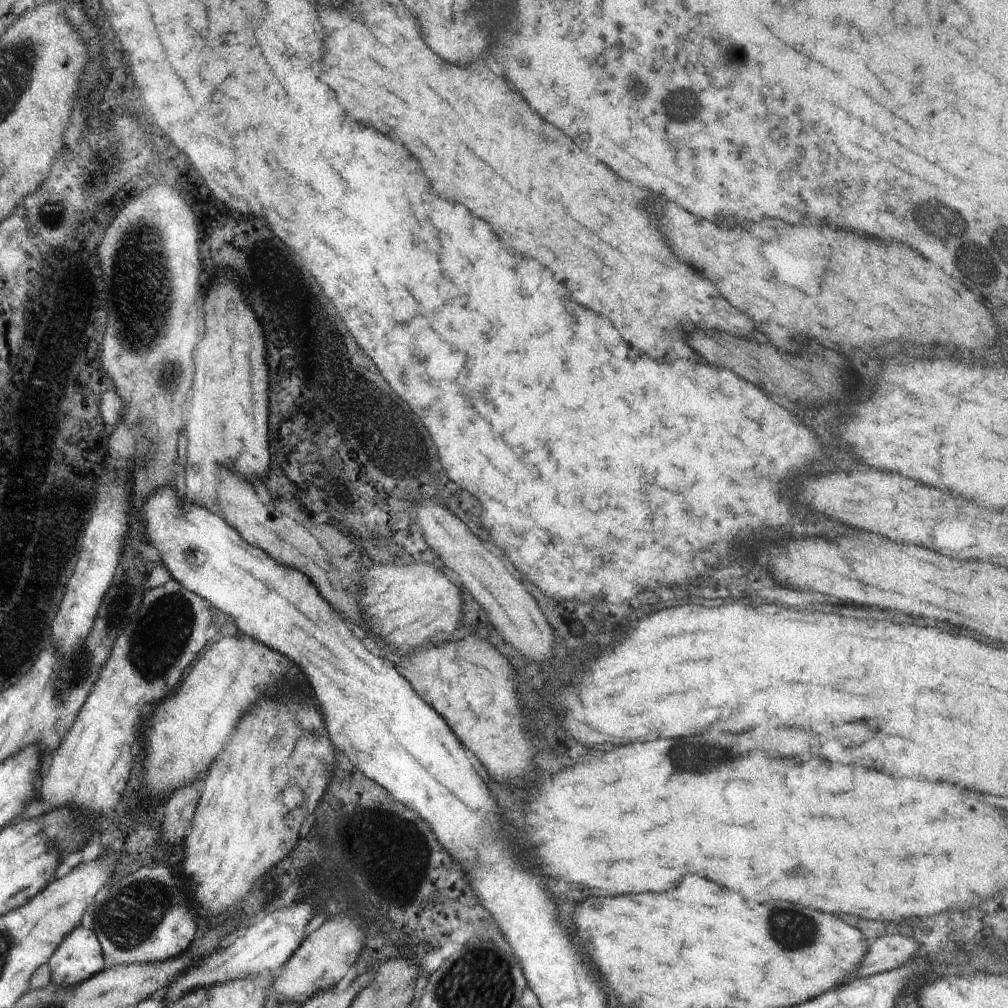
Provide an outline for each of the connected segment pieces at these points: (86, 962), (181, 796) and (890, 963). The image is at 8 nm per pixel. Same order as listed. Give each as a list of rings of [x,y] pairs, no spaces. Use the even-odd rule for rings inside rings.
[[[79,926],[48,960],[51,984],[75,987],[106,968],[102,946],[93,930]]]
[[[200,782],[178,788],[170,792],[170,797],[166,800],[161,830],[162,842],[166,842],[170,848],[178,845],[178,842],[184,840],[192,830],[192,816],[200,798],[198,788],[202,788],[198,784]]]
[[[892,933],[878,938],[876,942],[869,944],[868,952],[864,954],[864,960],[860,962],[860,972],[856,972],[856,978],[867,978],[874,974],[901,967],[917,960],[918,942],[912,936],[900,936]]]

